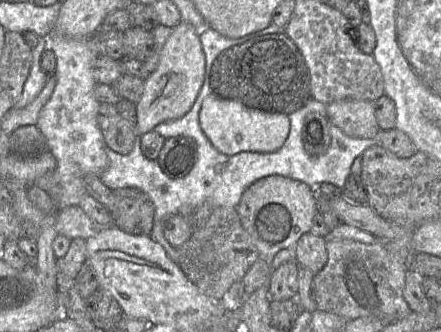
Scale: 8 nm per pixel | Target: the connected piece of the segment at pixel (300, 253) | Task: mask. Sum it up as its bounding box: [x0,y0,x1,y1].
[295,231,328,274]

